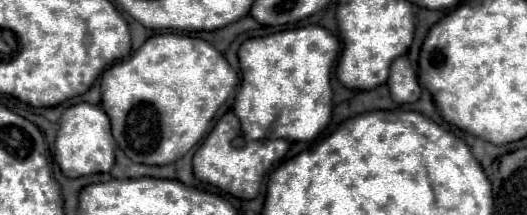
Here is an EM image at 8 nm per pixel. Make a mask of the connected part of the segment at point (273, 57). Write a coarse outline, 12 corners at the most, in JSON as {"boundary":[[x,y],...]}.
{"boundary":[[309,25],[239,48],[246,140],[313,141],[340,42]]}

